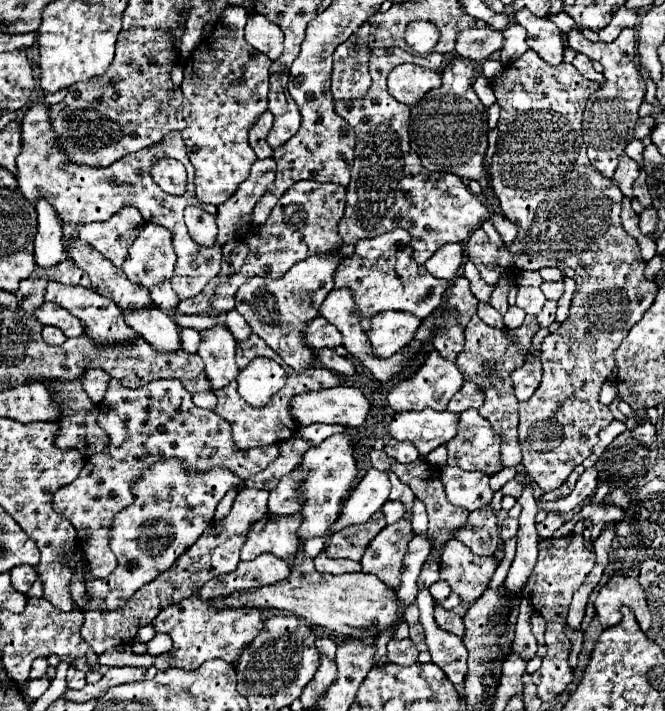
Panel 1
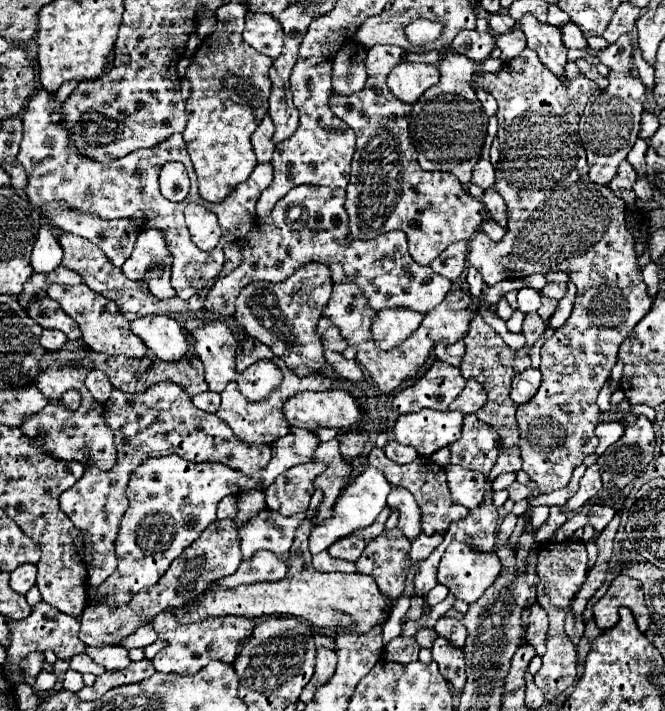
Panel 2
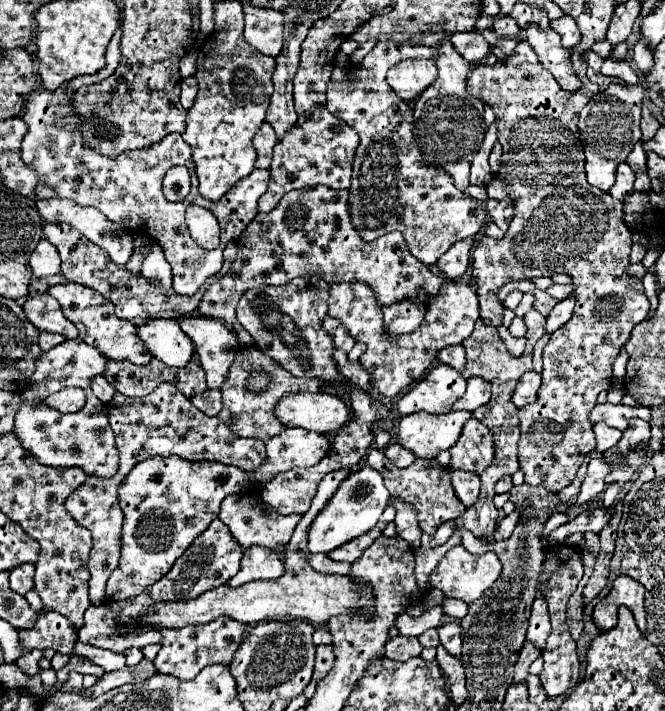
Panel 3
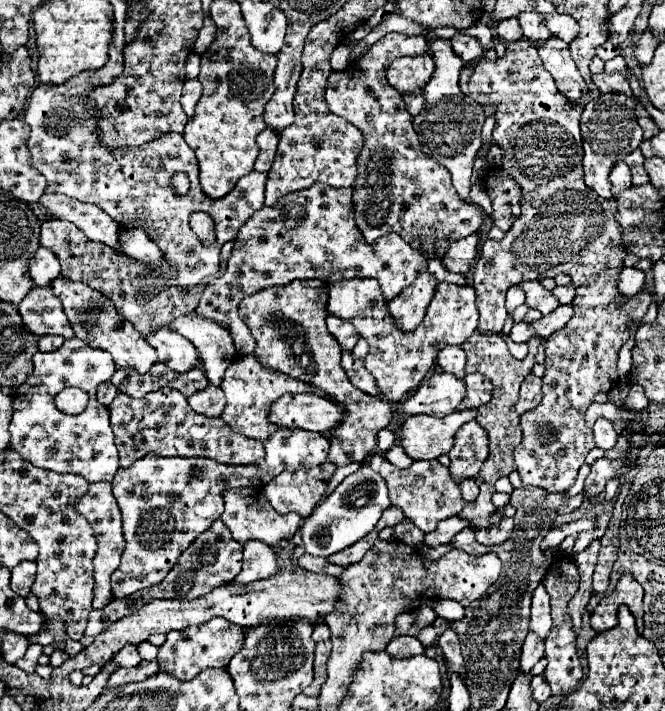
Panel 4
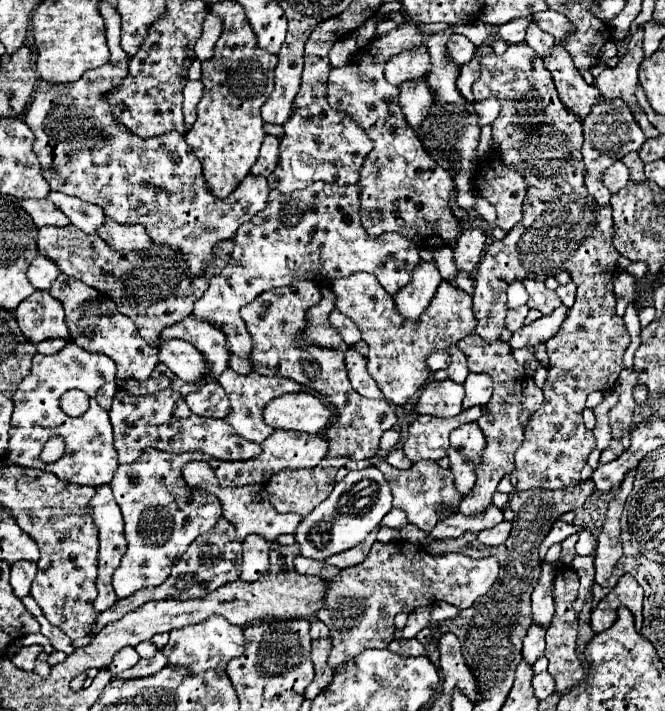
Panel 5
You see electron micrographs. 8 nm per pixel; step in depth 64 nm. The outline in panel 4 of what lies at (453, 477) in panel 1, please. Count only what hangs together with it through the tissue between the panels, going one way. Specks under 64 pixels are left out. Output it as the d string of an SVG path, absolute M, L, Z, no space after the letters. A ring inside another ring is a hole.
M462 480L460 482L460 490L462 490L462 498L466 500L466 502L472 502L472 500L476 500L476 496L478 496L478 484L472 480Z

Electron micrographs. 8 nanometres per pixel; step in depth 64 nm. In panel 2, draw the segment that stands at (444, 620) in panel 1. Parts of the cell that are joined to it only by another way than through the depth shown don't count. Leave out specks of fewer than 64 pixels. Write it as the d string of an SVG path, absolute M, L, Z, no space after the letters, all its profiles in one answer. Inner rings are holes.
M442 616L438 620L438 624L434 626L434 630L444 636L446 640L452 640L452 644L456 644L456 648L462 648L466 642L466 628L458 618L446 618Z

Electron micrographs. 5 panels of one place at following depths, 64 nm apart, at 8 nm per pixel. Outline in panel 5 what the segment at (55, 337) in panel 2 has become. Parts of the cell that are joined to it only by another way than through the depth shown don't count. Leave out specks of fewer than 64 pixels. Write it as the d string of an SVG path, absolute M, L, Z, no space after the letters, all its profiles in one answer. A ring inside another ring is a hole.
M56 338L56 340L44 340L44 342L40 342L36 348L38 348L40 354L56 354L56 352L60 352L64 346L66 346L66 340Z

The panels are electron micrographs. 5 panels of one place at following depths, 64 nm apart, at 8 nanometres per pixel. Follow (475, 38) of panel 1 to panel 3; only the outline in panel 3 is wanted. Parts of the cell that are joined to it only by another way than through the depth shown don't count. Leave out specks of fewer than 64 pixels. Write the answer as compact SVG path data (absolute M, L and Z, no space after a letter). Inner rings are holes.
M460 32L460 34L454 34L450 40L452 40L456 52L470 64L474 64L476 60L482 60L490 50L490 46L482 38L482 34L476 34L476 32Z

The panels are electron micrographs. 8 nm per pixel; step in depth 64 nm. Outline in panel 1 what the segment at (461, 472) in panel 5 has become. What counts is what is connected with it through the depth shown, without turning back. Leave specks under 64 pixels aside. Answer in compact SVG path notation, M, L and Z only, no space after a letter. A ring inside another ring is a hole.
M476 410L460 414L458 434L446 444L448 464L462 470L480 470L488 476L502 470L500 436Z

